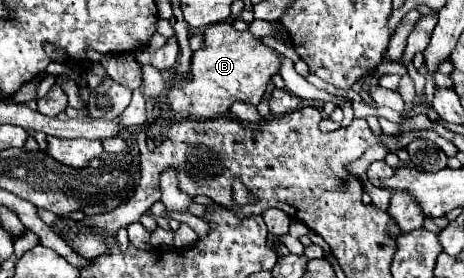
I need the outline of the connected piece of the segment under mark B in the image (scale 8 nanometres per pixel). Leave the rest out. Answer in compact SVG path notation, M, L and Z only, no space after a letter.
M217 23L207 27L205 31L205 49L199 49L193 53L193 61L191 61L191 71L193 71L193 79L187 83L181 81L173 81L173 89L167 95L167 103L169 109L173 113L179 115L195 115L201 119L213 119L215 115L223 115L229 111L229 107L235 101L245 101L245 103L253 103L257 105L267 89L267 83L271 81L271 77L275 73L279 73L281 67L281 57L267 45L261 43L259 37L253 37L249 31L237 31L231 23Z

